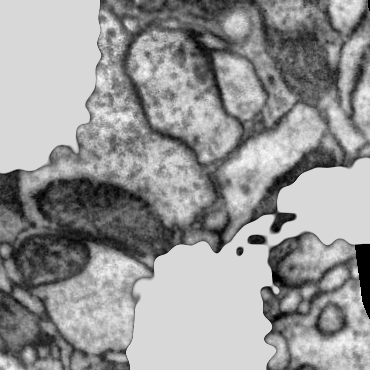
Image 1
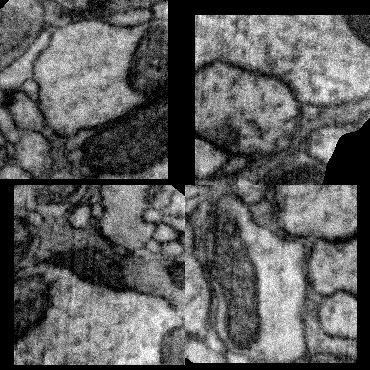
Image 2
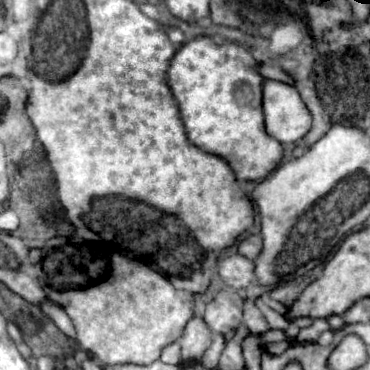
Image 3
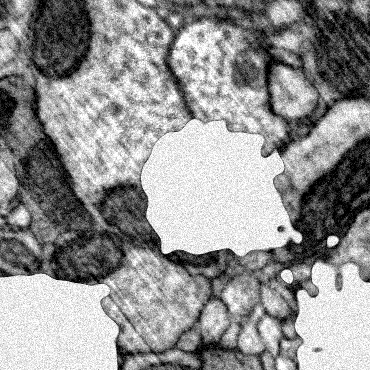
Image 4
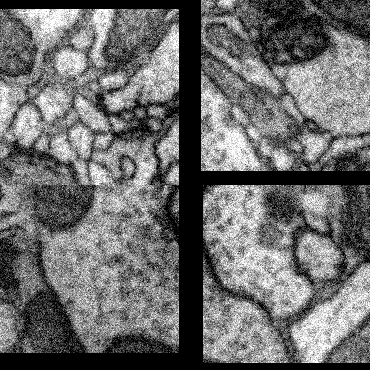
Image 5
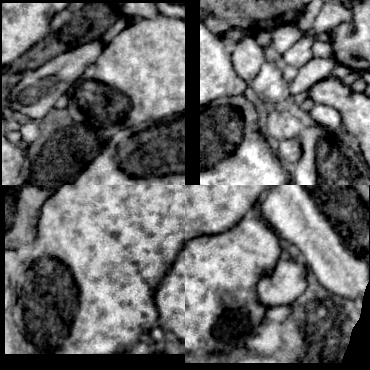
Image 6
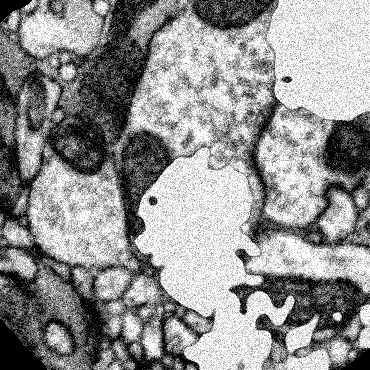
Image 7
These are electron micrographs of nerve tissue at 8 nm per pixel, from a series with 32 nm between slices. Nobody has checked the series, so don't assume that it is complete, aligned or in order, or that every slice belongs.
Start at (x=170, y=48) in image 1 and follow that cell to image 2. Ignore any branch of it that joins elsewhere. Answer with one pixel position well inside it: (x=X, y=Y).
(x=240, y=113)

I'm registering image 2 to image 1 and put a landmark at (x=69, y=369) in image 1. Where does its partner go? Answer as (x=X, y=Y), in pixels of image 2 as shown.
(x=59, y=4)

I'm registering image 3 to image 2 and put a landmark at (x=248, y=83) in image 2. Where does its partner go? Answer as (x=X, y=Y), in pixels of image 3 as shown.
(x=189, y=105)

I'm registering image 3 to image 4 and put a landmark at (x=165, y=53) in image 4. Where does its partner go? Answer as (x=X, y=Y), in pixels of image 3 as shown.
(x=165, y=66)

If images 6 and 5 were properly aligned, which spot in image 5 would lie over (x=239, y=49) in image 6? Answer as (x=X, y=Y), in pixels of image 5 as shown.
(x=19, y=132)

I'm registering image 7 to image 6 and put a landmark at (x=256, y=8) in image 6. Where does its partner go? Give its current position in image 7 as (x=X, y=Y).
(x=70, y=316)

